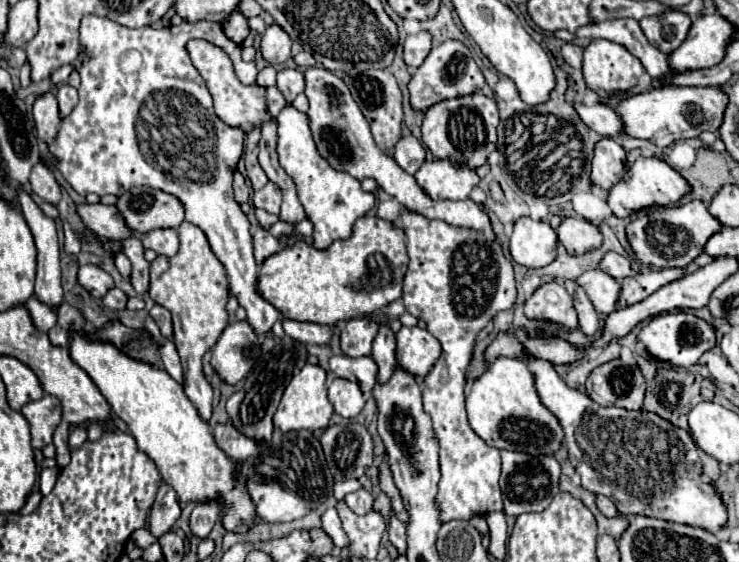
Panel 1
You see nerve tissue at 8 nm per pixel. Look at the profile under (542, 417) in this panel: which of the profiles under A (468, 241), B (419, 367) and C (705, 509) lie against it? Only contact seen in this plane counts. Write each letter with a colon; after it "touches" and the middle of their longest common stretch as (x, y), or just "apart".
A: touches (472, 428)
B: apart
C: touches (544, 404)

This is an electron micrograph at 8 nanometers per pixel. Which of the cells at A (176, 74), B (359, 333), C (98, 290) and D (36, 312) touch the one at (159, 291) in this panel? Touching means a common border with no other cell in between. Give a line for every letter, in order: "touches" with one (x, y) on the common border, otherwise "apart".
A: touches (211, 249)
B: apart
C: apart
D: apart

